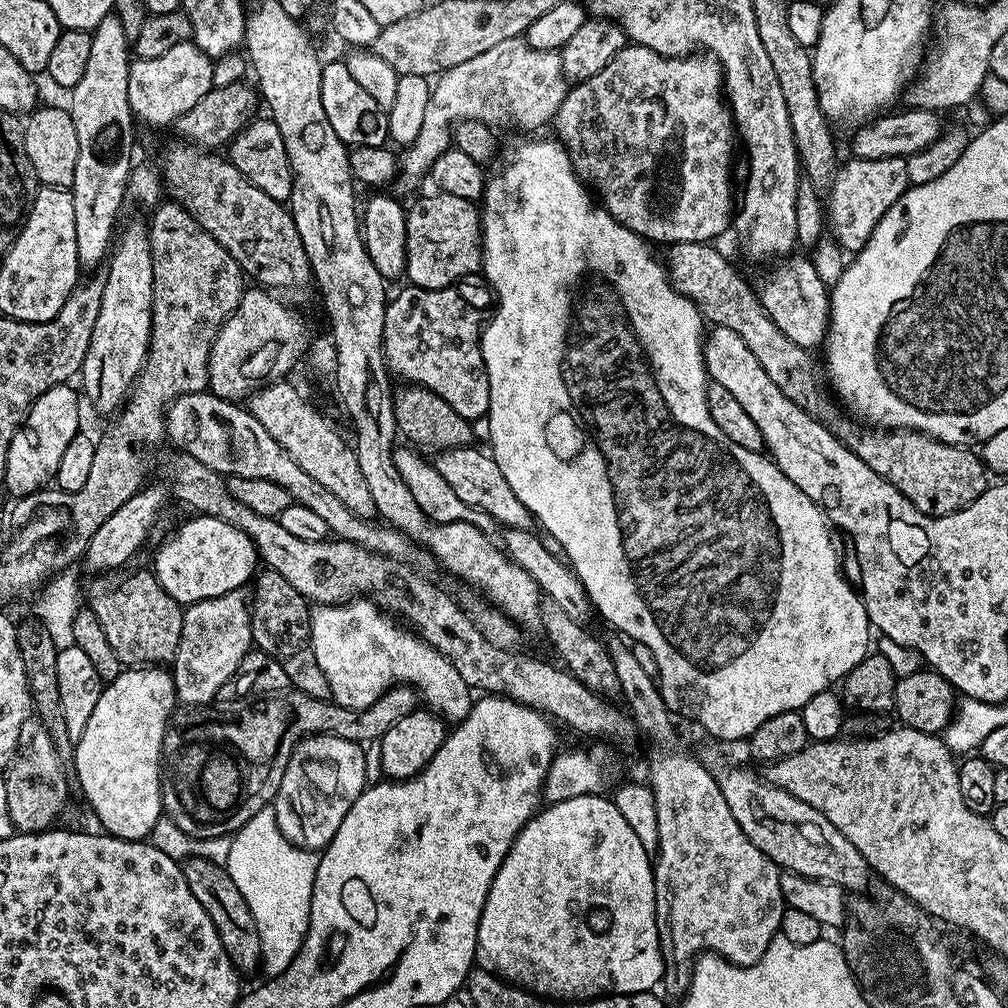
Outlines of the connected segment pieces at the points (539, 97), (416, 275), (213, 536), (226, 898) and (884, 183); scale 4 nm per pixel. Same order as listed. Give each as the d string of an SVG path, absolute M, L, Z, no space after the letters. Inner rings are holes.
M524 36L506 38L491 50L441 72L431 85L430 102L422 118L418 138L402 152L402 172L410 179L427 177L436 167L436 159L453 143L452 128L459 120L477 119L489 126L517 124L520 128L551 125L568 94L570 81L562 70L559 51L534 50Z
M443 190L437 196L424 196L408 213L408 267L406 280L417 288L451 288L463 276L479 273L482 268L482 212L466 196L451 196Z
M213 516L191 517L156 552L154 575L159 589L180 606L220 597L245 587L257 571L260 559L248 535ZM248 581L248 582L247 582ZM247 582L247 584L246 584Z
M190 856L182 864L186 886L190 886L190 894L202 902L202 910L210 914L210 922L214 922L214 930L218 930L218 938L222 938L222 946L226 954L234 962L241 973L257 971L260 963L260 939L258 926L254 926L254 914L250 914L250 906L246 906L246 898L242 898L238 886L234 886L234 878L230 878L227 867L212 864L206 856Z
M905 157L880 158L878 160L849 159L849 164L839 169L832 181L832 191L826 196L826 224L831 235L845 253L860 252L870 238L874 226L902 198L910 183Z

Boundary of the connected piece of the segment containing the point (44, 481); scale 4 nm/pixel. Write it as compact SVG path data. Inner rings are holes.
M66 383L46 390L46 394L32 403L28 417L14 434L10 442L10 454L6 458L6 474L2 478L2 484L13 492L13 497L28 496L31 492L39 492L51 485L58 470L58 462L62 462L62 453L66 451L66 446L70 446L70 438L81 431L81 397L78 392L76 397L72 387L71 383Z

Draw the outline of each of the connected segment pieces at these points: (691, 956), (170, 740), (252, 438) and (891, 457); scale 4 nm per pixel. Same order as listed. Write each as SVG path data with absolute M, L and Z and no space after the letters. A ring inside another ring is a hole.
M613 643L610 648L612 657L614 658L614 670L618 670L618 682L620 683L619 695L621 697L624 696L625 702L623 701L623 703L626 705L632 721L636 723L637 729L643 735L644 732L648 735L648 742L651 746L648 750L648 776L652 779L650 781L652 805L658 818L658 842L654 849L654 871L656 874L658 938L660 939L660 949L662 950L665 970L662 988L665 988L670 995L676 996L675 998L680 998L687 992L688 983L692 981L693 961L701 954L720 956L723 960L729 960L731 964L736 964L740 968L748 968L752 964L757 964L762 958L762 954L766 954L770 942L779 933L780 923L784 917L784 909L786 907L784 899L782 898L782 886L780 885L781 869L777 868L775 862L766 854L762 854L762 850L758 850L758 846L754 846L754 842L750 842L750 838L746 838L746 834L742 834L742 826L738 826L738 822L734 822L734 814L730 814L730 806L726 806L726 798L722 798L722 790L718 786L716 779L708 773L708 769L700 763L695 755L690 756L687 750L680 745L679 738L675 736L676 728L672 725L672 720L674 721L673 713L668 711L657 681L653 676L645 674L642 671L642 666L634 658L631 647L627 643L624 644L615 645Z
M396 684L390 690L386 690L382 694L382 698L378 698L378 702L370 702L370 706L366 706L365 708L347 708L346 706L337 704L336 701L331 698L320 700L317 697L311 697L310 694L288 690L283 694L272 694L267 698L257 699L255 702L228 702L223 706L225 708L216 708L217 706L189 707L187 710L184 710L184 713L181 711L179 714L173 715L170 721L170 727L164 734L164 754L162 757L162 808L166 813L167 819L172 820L174 826L178 826L178 830L190 834L195 840L201 840L202 838L218 838L219 836L231 837L239 828L243 828L246 822L250 822L254 818L254 814L265 811L265 809L275 801L276 791L282 786L282 774L286 774L286 766L290 762L292 751L294 751L296 745L299 744L305 736L315 736L317 734L341 736L361 746L369 744L372 740L381 740L386 734L386 730L390 730L390 726L394 726L394 722L406 718L406 714L417 711L418 693L410 684Z
M210 390L195 392L194 394L180 395L178 399L169 404L165 415L165 431L167 439L173 442L181 453L198 459L204 466L210 466L210 470L220 473L227 478L266 478L268 482L278 482L292 495L295 503L314 510L314 514L322 517L322 522L328 524L333 533L338 534L339 539L349 540L358 546L377 552L380 556L389 556L392 560L398 560L412 565L417 570L433 567L434 561L431 552L421 548L415 540L396 528L389 528L380 522L363 520L358 514L354 514L326 486L314 482L278 442L270 434L266 434L266 426L254 418L247 407L231 400L223 400L214 395Z
M840 420L834 424L839 440L862 458L886 482L890 482L918 510L928 516L945 516L970 506L990 486L984 461L971 447L947 444L924 432L911 430L873 430L859 423Z

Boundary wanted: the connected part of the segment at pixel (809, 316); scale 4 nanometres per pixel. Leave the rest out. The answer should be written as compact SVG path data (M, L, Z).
M807 255L795 256L779 261L780 266L758 284L758 295L774 326L778 326L790 342L816 350L823 345L828 334L828 317L832 314L830 288L818 278L815 266Z

